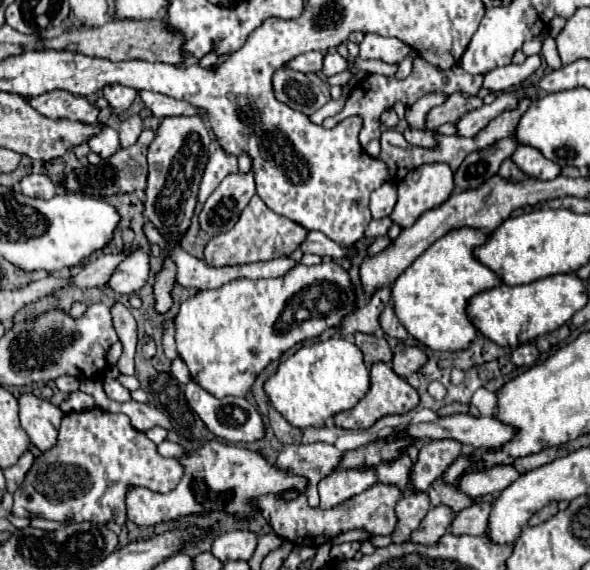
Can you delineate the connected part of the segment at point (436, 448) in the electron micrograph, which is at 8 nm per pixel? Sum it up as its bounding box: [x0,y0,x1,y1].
[410,440,462,492]

